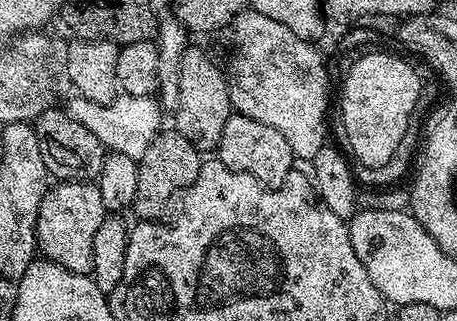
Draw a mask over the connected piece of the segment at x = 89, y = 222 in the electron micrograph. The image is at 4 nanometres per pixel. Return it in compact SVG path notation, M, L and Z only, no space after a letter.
M58 181L46 190L36 219L37 252L73 273L93 274L92 243L100 223L108 216L97 184L89 181Z

